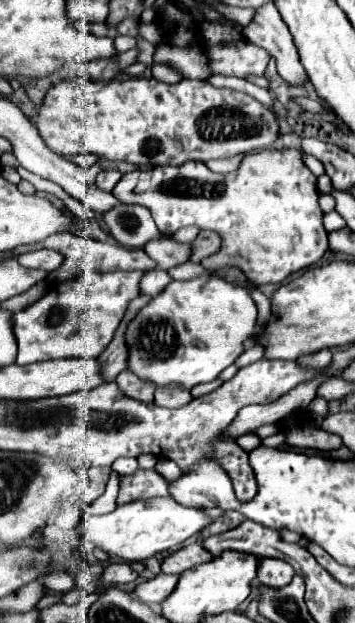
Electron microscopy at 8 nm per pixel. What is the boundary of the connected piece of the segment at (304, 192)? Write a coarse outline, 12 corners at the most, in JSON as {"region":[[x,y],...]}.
{"region":[[285,131],[239,170],[123,174],[159,232],[223,236],[207,270],[281,284],[327,250],[317,178]]}

